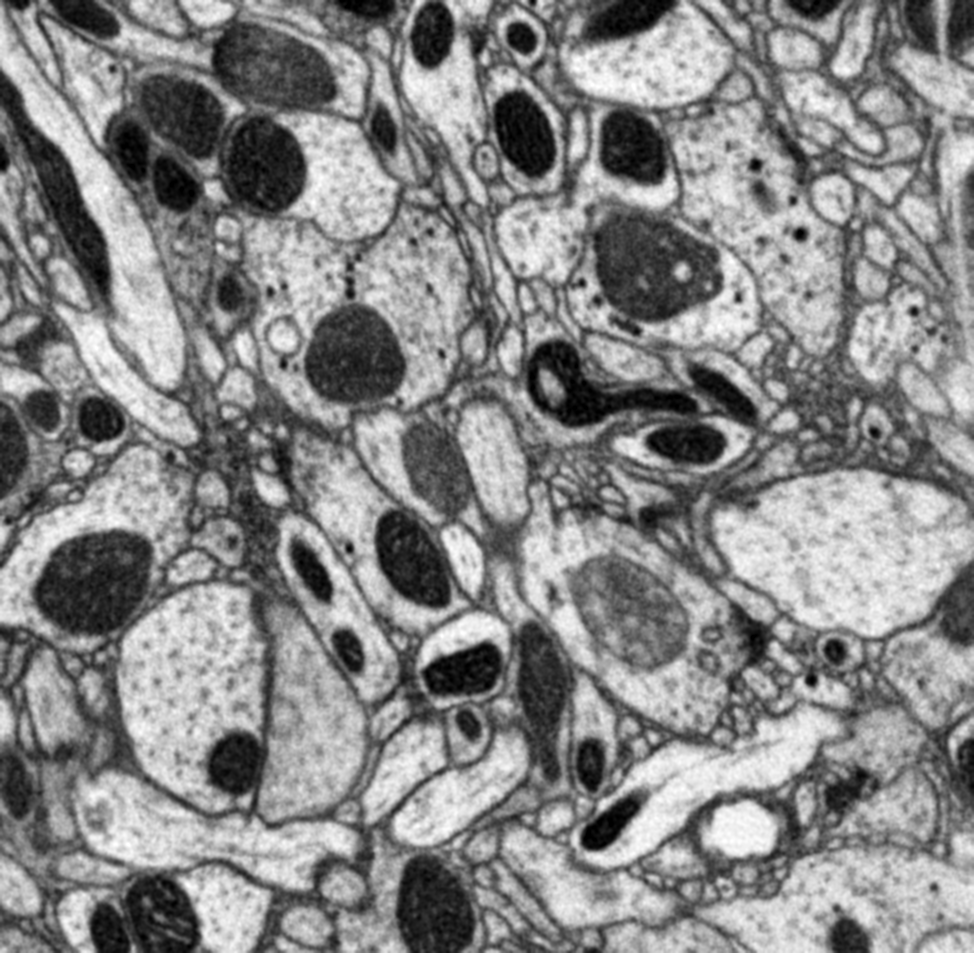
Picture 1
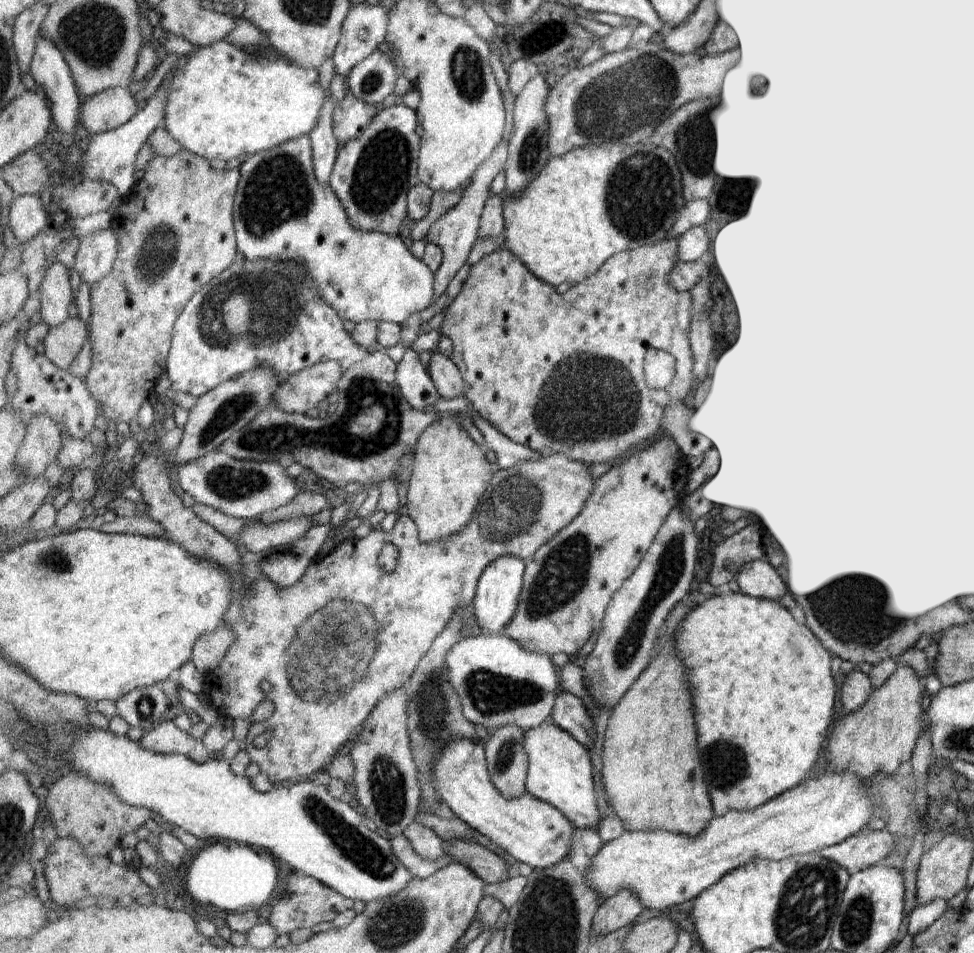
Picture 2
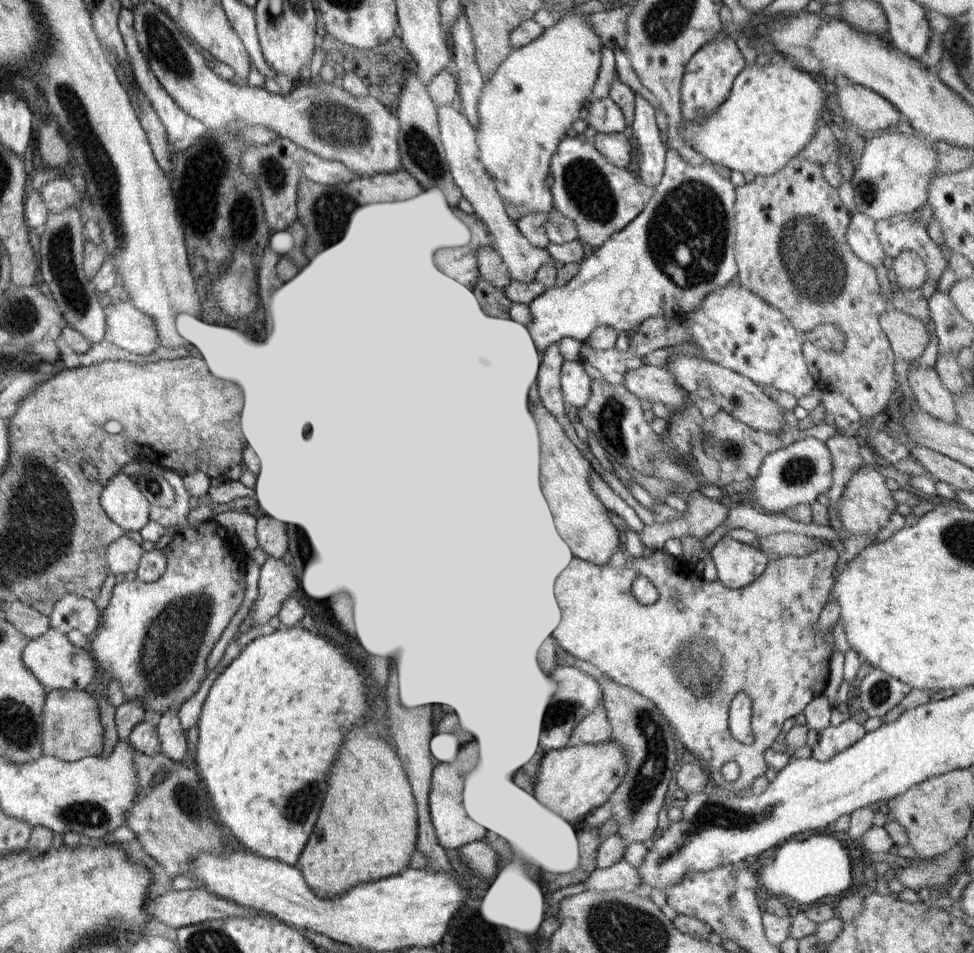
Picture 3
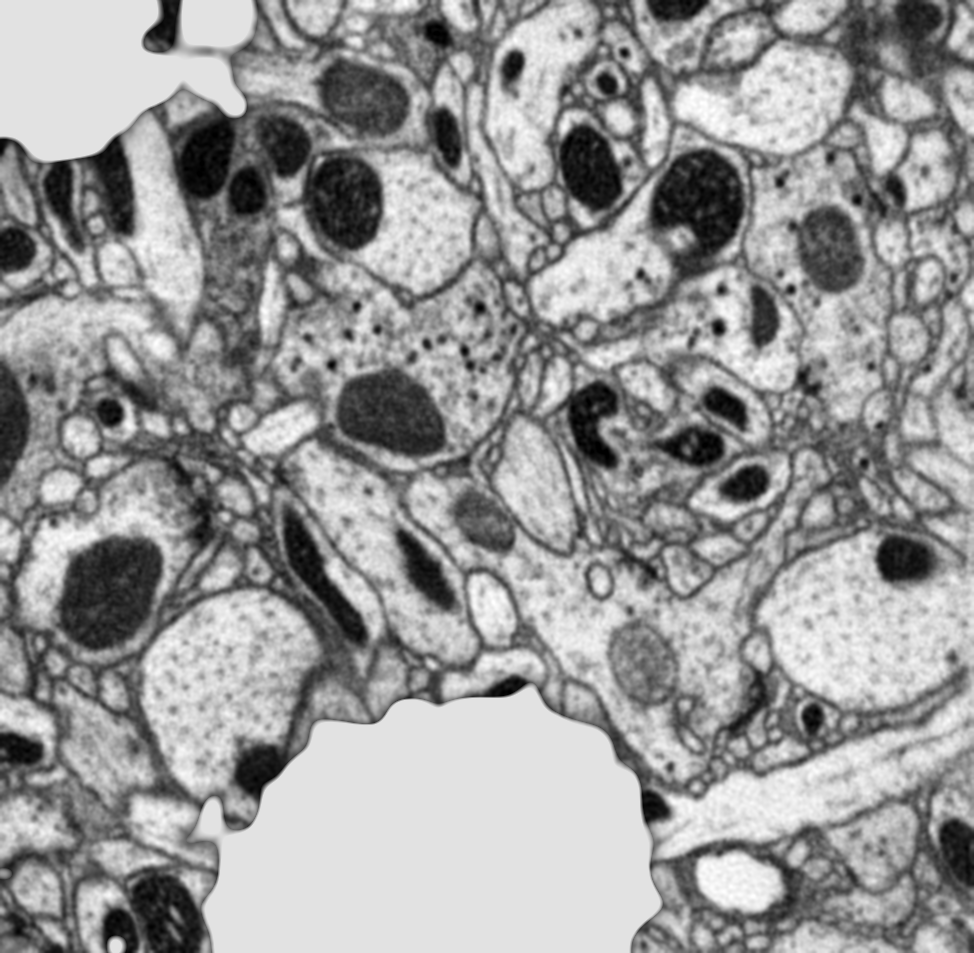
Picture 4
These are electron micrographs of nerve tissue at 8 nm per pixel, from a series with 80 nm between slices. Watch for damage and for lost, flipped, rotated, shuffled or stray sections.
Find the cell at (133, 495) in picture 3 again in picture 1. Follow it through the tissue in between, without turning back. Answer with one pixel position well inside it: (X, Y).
(78, 463)

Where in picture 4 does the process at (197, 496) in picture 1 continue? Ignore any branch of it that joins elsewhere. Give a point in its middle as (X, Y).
(233, 494)

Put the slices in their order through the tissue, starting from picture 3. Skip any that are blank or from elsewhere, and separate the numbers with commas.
3, 4, 2, 1

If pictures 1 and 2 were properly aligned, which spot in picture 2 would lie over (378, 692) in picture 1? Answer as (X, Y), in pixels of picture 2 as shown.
(597, 703)

